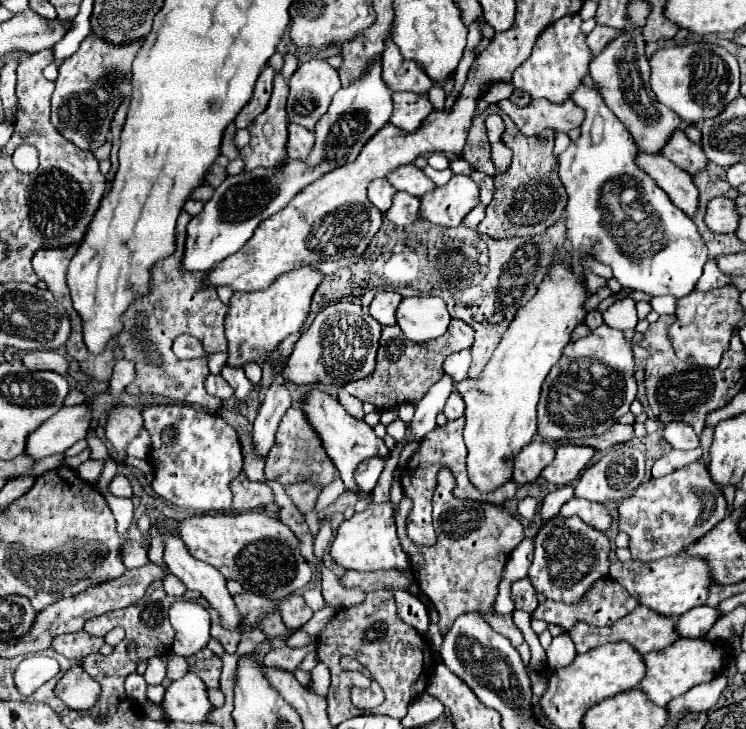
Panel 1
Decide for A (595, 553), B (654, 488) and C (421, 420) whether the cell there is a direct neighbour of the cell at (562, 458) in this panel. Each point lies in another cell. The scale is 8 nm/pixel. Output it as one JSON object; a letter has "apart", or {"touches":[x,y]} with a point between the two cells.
{"A":"apart","B":"apart","C":"apart"}

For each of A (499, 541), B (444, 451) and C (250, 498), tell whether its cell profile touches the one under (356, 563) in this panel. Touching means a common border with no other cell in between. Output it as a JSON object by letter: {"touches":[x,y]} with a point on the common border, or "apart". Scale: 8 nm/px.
{"A":{"touches":[397,534]},"B":{"touches":[401,485]},"C":"apart"}

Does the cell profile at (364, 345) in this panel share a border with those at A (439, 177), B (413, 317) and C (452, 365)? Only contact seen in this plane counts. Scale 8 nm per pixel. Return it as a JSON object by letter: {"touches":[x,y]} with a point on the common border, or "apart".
{"A":"apart","B":"apart","C":"apart"}

